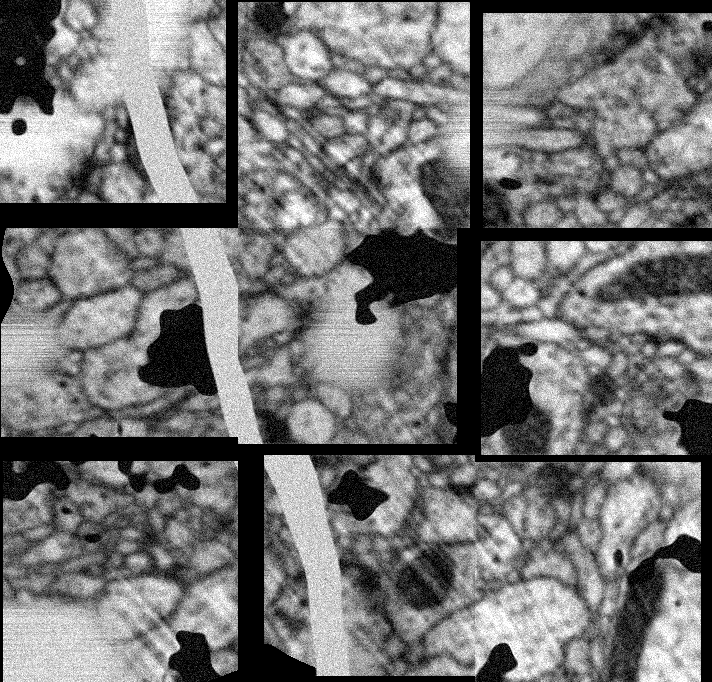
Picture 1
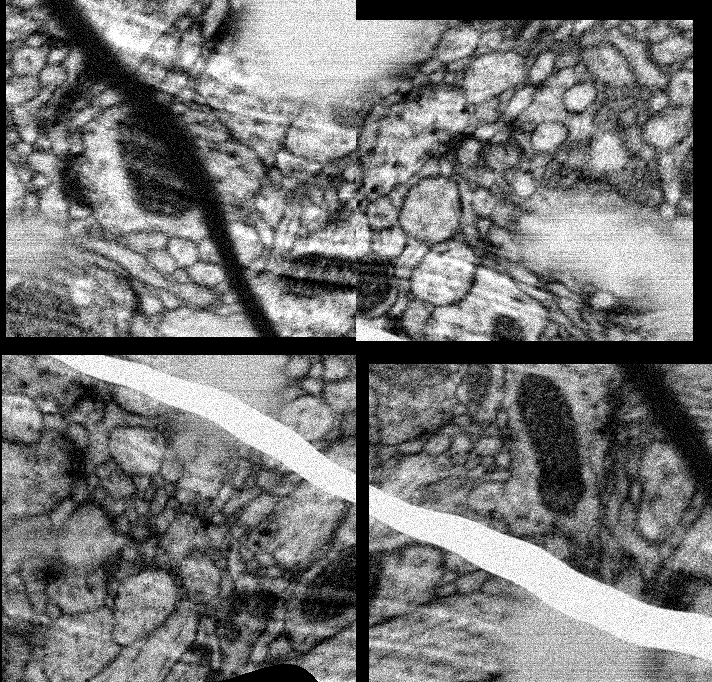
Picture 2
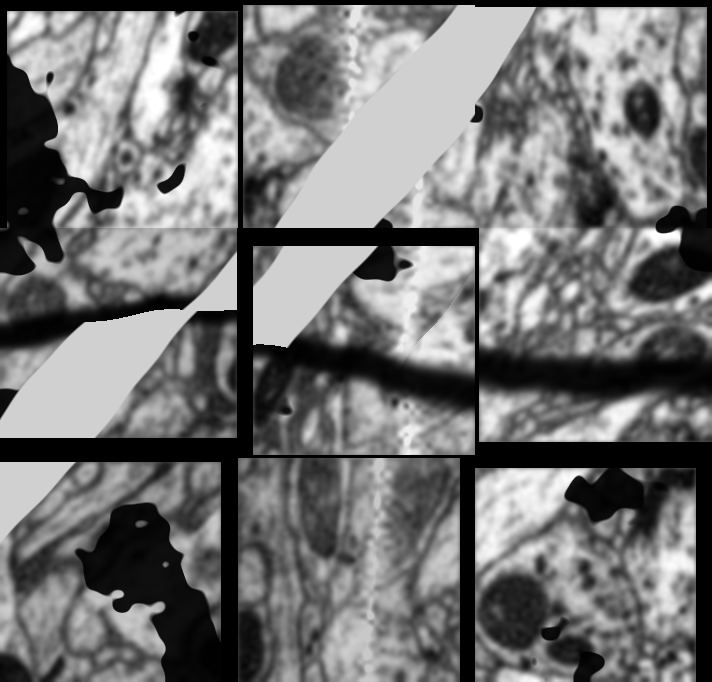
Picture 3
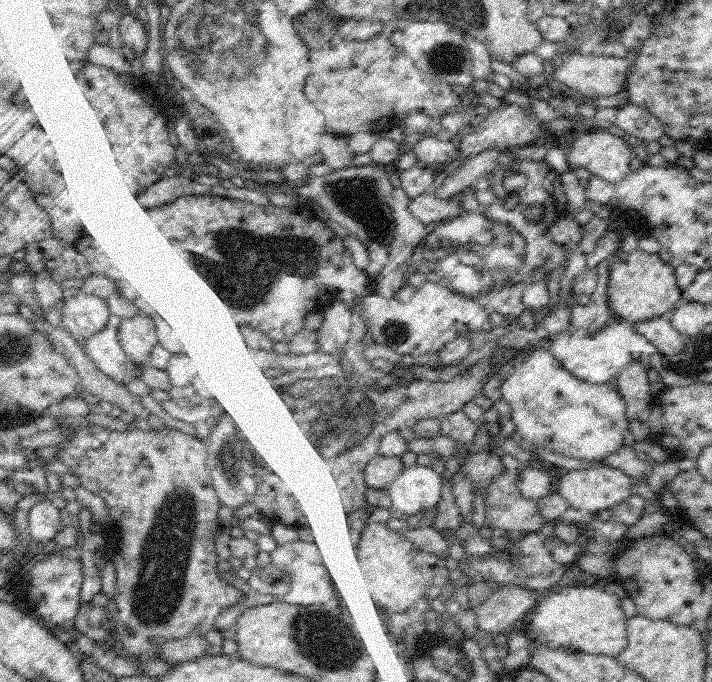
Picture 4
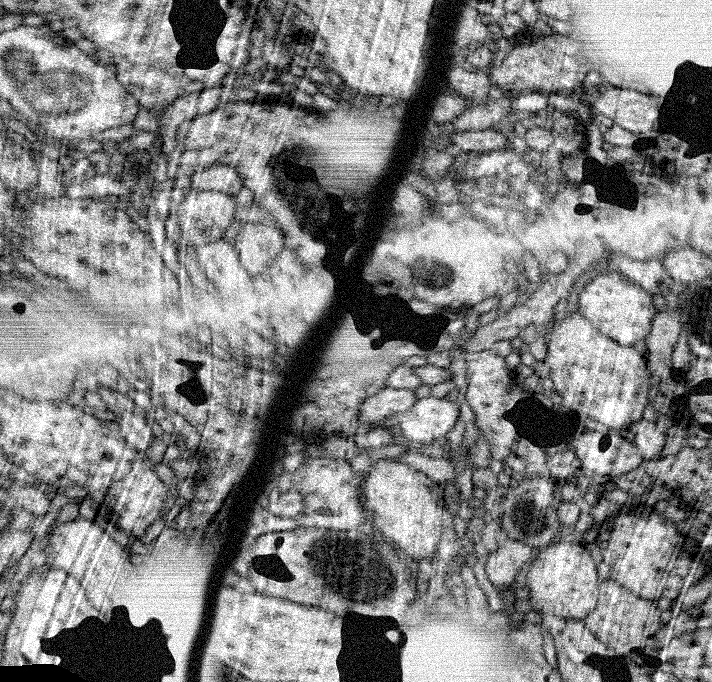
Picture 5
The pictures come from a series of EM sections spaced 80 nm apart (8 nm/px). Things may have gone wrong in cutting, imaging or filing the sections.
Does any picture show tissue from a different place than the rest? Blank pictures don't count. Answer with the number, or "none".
3

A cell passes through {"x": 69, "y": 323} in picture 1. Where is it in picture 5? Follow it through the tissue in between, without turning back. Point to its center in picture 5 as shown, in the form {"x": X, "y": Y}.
{"x": 609, "y": 302}

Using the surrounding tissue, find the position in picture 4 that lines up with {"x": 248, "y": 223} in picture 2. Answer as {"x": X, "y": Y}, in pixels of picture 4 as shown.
{"x": 71, "y": 296}

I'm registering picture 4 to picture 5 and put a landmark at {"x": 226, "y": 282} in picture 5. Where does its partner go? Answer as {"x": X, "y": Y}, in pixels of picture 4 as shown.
{"x": 111, "y": 368}

